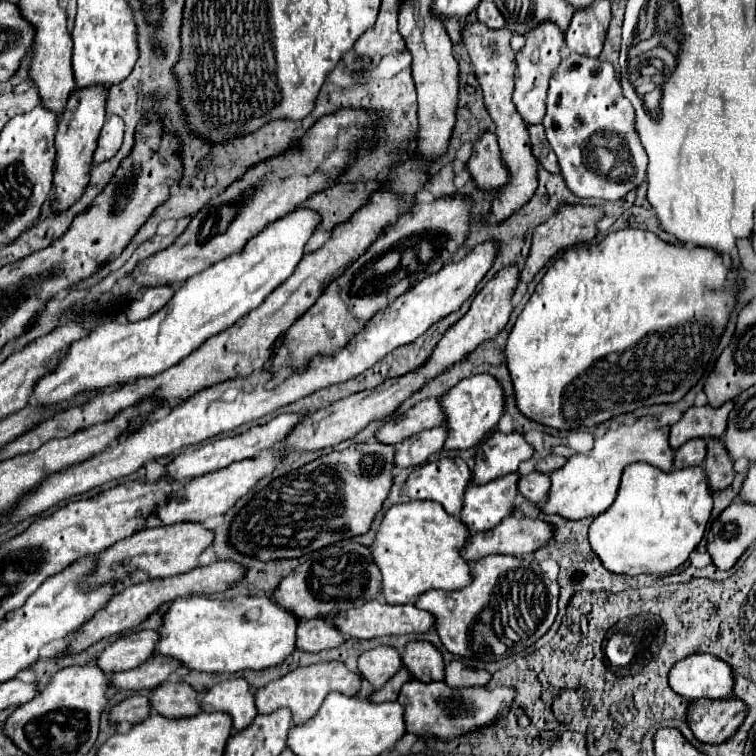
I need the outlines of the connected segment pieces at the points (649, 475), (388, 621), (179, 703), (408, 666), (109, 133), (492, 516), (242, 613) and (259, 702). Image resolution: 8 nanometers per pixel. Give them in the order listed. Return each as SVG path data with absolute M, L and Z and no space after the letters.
M632 463L622 473L618 497L612 503L612 507L592 521L588 529L588 541L592 551L600 557L602 565L612 573L630 577L640 573L670 573L688 559L688 555L696 549L696 545L704 537L710 511L712 511L712 495L702 467L686 467L680 471L672 469L664 473L646 463Z
M368 601L358 609L348 609L346 613L336 613L332 625L344 635L354 639L374 639L382 635L408 635L408 633L426 633L434 623L434 617L426 611L418 611L412 603L406 605L386 605L384 601Z
M166 681L152 691L150 709L168 719L194 717L200 711L196 691L188 683Z
M410 641L402 651L402 665L416 681L444 681L442 653L426 641Z
M108 117L106 125L102 127L100 139L98 139L98 149L94 153L94 163L102 163L110 157L114 157L122 145L122 133L124 133L124 125L120 117Z
M518 473L514 475L504 475L500 479L494 479L486 485L468 485L464 491L464 505L462 505L462 513L460 513L460 523L464 523L468 527L468 531L488 531L494 525L498 525L502 521L502 517L508 517L510 511L514 509L512 501L518 495Z
M194 595L176 599L162 615L156 653L180 661L184 667L200 673L236 673L244 669L268 669L282 663L294 651L294 633L298 619L274 605L270 597L208 599Z
M338 661L318 663L318 665L298 667L298 669L290 671L288 675L284 675L282 679L270 681L266 687L262 687L254 693L254 701L256 701L256 709L258 709L260 715L262 713L272 713L280 707L288 707L292 711L292 721L298 725L298 723L308 721L310 717L314 717L314 713L320 709L324 697L330 691L338 691L338 693L354 697L360 689L360 683L362 683L362 679L358 679L358 673L348 671L344 667L344 663L338 663Z

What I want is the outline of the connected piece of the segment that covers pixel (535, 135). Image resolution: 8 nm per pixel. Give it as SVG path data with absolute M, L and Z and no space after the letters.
M532 125L532 127L528 127L528 131L530 131L532 153L534 153L534 157L538 159L538 163L540 163L548 173L558 173L558 161L556 161L556 155L554 155L554 151L550 149L550 145L548 145L548 141L546 141L546 135L544 135L542 125Z

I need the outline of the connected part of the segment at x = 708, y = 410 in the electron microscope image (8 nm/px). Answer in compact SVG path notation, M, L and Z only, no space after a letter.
M724 403L722 407L714 409L710 405L704 407L690 407L682 419L674 425L670 425L670 447L678 449L682 443L690 439L710 439L710 437L722 437L720 433L726 431L728 413L734 407L734 403Z

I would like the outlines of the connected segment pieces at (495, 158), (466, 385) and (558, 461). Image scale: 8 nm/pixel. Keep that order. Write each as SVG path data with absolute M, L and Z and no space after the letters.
M484 133L474 143L466 169L474 185L482 191L496 191L506 185L508 173L506 173L506 167L502 165L494 133Z
M474 375L466 381L454 385L446 395L440 397L440 407L444 411L444 421L448 429L448 437L444 441L444 449L470 449L478 445L478 441L496 427L498 419L504 415L504 393L494 377Z
M548 453L546 457L542 457L542 459L536 461L534 469L540 471L540 473L549 474L552 473L552 471L556 471L556 469L560 469L564 463L566 463L566 457L560 457L560 455L552 455L552 453Z

